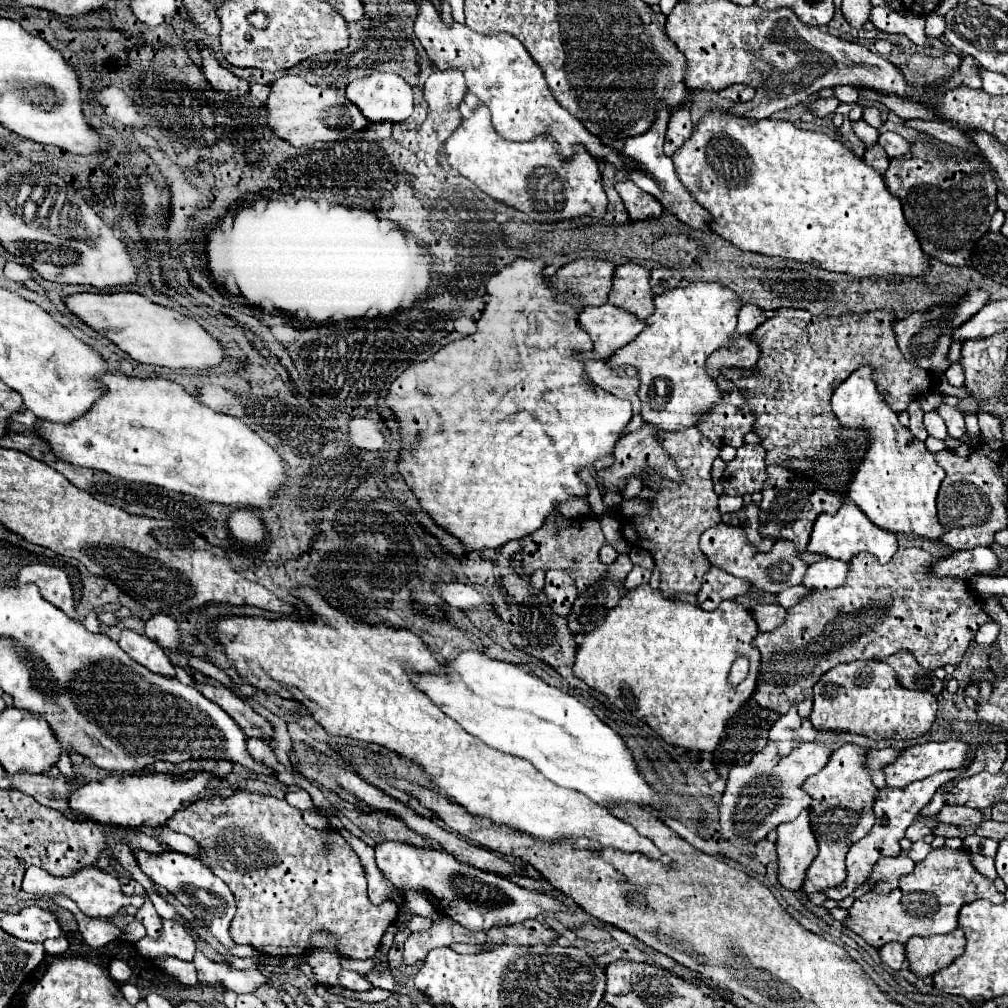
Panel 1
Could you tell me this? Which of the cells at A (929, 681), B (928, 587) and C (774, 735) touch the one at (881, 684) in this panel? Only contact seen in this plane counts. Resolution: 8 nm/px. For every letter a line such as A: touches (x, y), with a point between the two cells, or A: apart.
A: touches (903, 686)
B: touches (833, 668)
C: touches (813, 724)

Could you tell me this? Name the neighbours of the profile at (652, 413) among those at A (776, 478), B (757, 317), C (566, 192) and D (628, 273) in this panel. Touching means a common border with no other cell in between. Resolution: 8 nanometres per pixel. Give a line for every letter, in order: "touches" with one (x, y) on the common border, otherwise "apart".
A: apart
B: touches (736, 323)
C: apart
D: touches (653, 308)

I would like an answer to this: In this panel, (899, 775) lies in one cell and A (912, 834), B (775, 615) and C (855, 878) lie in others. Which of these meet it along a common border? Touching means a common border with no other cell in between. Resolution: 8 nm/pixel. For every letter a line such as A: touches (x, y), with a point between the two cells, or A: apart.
A: apart
B: apart
C: touches (928, 776)

